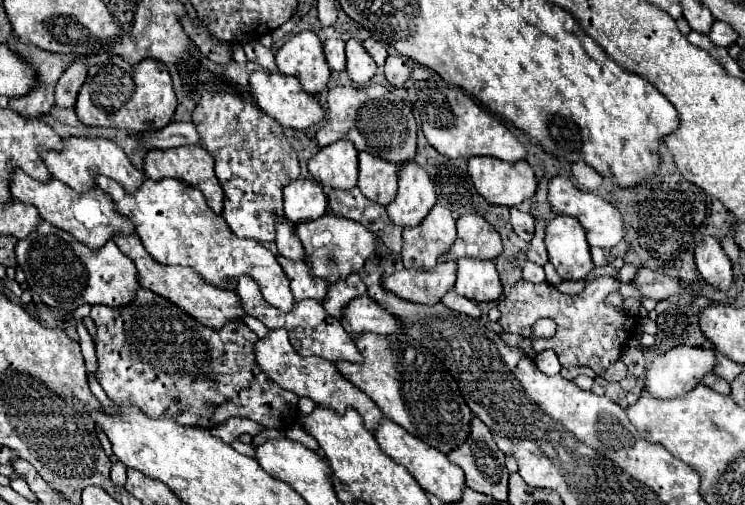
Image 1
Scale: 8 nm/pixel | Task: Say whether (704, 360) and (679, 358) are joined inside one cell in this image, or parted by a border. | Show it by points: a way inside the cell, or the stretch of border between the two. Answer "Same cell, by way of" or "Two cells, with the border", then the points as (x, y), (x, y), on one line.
Same cell, by way of (691, 353)

